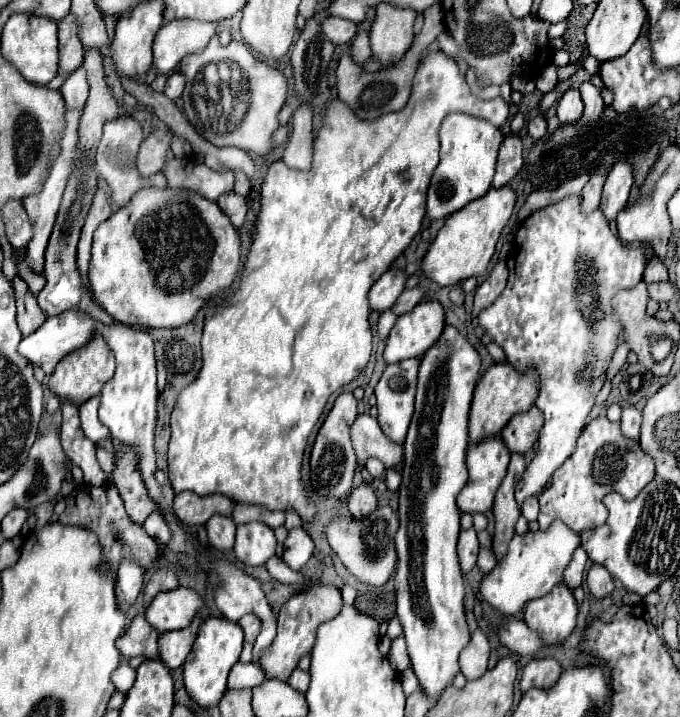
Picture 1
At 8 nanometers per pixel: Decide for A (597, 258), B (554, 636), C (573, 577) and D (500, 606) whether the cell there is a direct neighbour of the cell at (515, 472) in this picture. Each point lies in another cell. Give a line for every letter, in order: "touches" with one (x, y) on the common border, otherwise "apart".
A: touches (516, 487)
B: apart
C: apart
D: touches (506, 549)

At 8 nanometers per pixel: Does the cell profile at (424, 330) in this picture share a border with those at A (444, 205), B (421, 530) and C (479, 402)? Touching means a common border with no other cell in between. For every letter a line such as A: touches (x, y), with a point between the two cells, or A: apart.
A: apart
B: touches (435, 342)
C: apart

